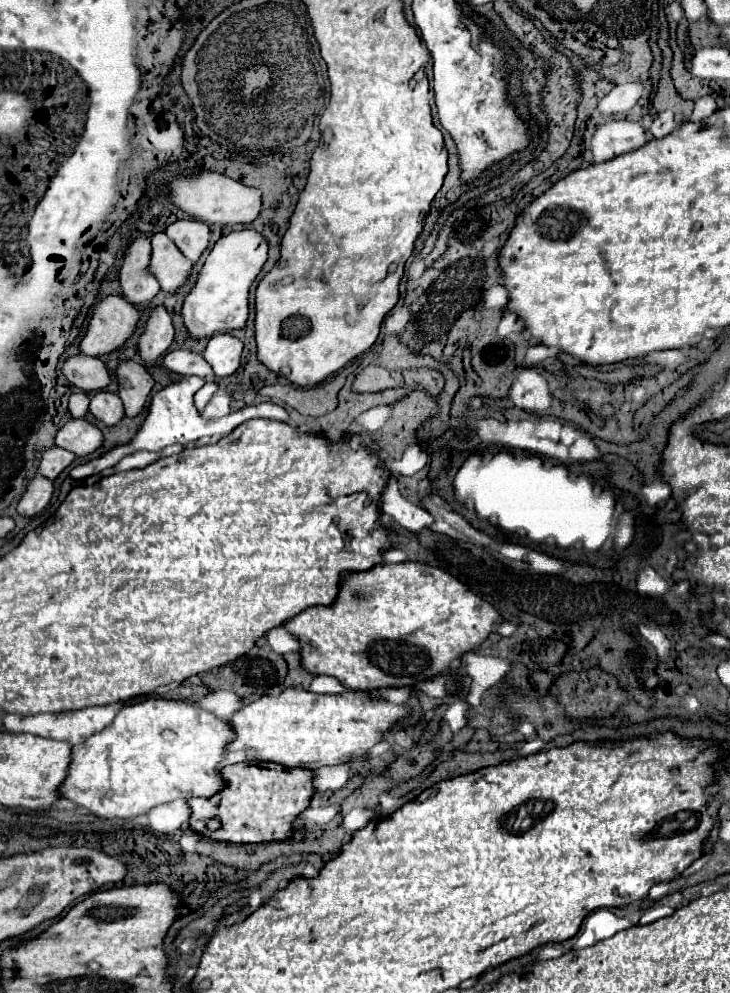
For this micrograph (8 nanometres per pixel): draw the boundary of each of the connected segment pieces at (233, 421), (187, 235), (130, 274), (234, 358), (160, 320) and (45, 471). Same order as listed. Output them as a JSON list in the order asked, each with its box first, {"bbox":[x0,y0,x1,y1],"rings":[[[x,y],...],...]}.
[{"bbox":[70,377,288,479],"rings":[[[186,377],[174,385],[168,385],[166,389],[162,389],[160,393],[154,395],[152,399],[152,405],[150,405],[150,411],[148,411],[148,417],[144,419],[140,431],[136,433],[136,437],[128,443],[128,445],[122,445],[122,447],[116,447],[108,453],[104,453],[102,457],[98,459],[92,459],[84,465],[78,465],[70,471],[70,477],[72,479],[86,479],[86,477],[92,477],[92,475],[98,475],[102,473],[104,469],[112,469],[122,457],[130,455],[130,453],[136,453],[136,451],[162,451],[164,447],[168,445],[174,445],[174,443],[190,443],[190,441],[198,441],[202,437],[214,437],[214,435],[220,435],[220,437],[226,437],[230,435],[238,425],[242,425],[244,421],[250,421],[250,419],[256,419],[256,417],[262,417],[262,419],[278,419],[278,421],[288,421],[288,413],[284,411],[284,407],[278,407],[274,403],[260,403],[260,405],[254,405],[254,407],[244,407],[240,411],[234,411],[226,417],[220,417],[220,419],[204,419],[200,415],[200,411],[196,409],[194,405],[194,395],[196,391],[204,385],[206,381],[200,379],[200,377]]]},{"bbox":[166,219,210,263],"rings":[[[192,219],[176,221],[166,229],[166,235],[194,263],[210,245],[210,227],[202,221],[192,221]]]},{"bbox":[120,237,160,305],"rings":[[[146,237],[134,239],[124,255],[120,269],[120,285],[124,297],[132,305],[150,303],[160,291],[160,283],[150,273],[150,255],[152,255],[152,245]]]},{"bbox":[204,333,244,377],"rings":[[[218,333],[212,335],[212,339],[208,341],[204,349],[204,359],[212,365],[218,377],[228,377],[240,369],[242,349],[244,349],[242,341],[238,341],[228,333]]]},{"bbox":[140,307,174,367],"rings":[[[156,307],[140,335],[140,357],[148,367],[160,367],[160,359],[166,355],[174,341],[174,325],[164,307]]]},{"bbox":[40,447,74,481],"rings":[[[60,447],[46,449],[42,453],[42,461],[40,461],[40,475],[44,475],[50,481],[54,481],[72,461],[74,461],[74,455],[64,451],[64,449],[60,449]]]}]

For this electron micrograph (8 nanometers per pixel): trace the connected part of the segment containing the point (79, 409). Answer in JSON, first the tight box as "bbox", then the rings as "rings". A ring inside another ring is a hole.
{"bbox":[68,393,90,417],"rings":[[[72,393],[68,399],[68,409],[72,413],[72,417],[84,417],[88,413],[90,407],[90,393]]]}

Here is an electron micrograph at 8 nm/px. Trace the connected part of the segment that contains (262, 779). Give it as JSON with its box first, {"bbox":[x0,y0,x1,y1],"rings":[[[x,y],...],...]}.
{"bbox":[190,761,316,843],"rings":[[[252,761],[228,765],[222,771],[226,789],[210,799],[190,799],[190,827],[206,837],[228,843],[268,843],[292,837],[292,823],[310,807],[316,791],[312,771],[286,767],[274,761]]]}

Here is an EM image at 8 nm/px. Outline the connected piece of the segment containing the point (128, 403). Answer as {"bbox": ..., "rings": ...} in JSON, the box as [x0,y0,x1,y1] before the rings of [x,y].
{"bbox":[118,361,154,417],"rings":[[[122,361],[118,367],[118,397],[126,407],[126,417],[142,413],[146,399],[154,387],[154,379],[148,369],[134,361]]]}

